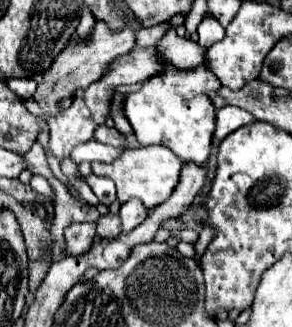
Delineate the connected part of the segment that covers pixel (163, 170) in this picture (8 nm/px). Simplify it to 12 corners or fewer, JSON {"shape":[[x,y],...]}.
{"shape":[[135,147],[113,163],[91,163],[115,181],[117,199],[155,209],[183,163],[167,147]]}

